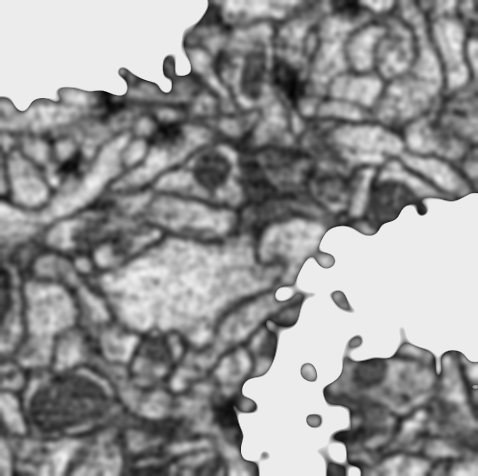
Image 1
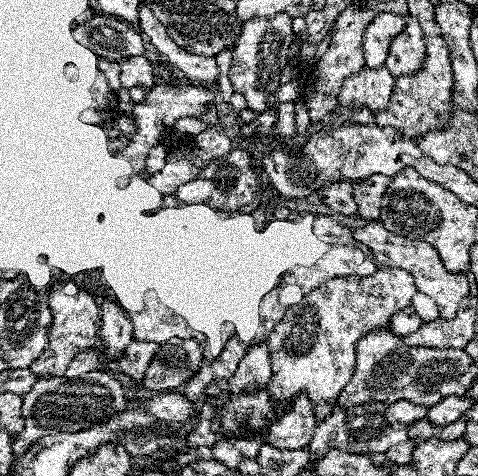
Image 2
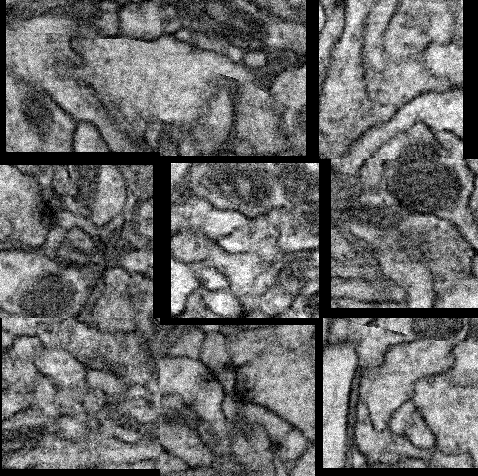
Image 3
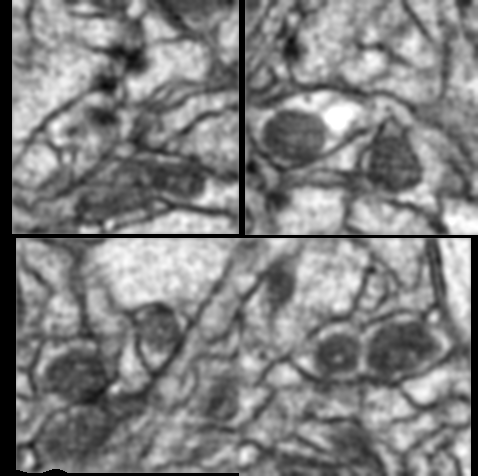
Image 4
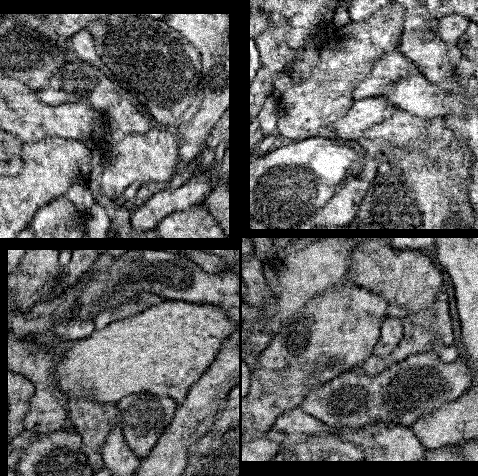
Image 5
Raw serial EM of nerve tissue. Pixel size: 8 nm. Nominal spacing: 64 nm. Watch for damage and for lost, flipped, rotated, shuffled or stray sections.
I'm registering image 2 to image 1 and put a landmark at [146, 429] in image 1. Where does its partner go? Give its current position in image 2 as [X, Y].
[157, 428]

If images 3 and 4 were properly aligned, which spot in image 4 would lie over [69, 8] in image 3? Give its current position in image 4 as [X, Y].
[285, 178]

